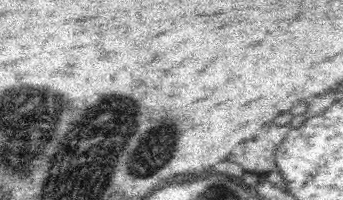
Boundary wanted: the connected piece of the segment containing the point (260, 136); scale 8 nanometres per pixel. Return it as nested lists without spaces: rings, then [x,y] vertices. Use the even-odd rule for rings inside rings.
[[[270,122],[264,125],[251,140],[238,144],[228,156],[227,161],[239,164],[245,172],[254,172],[257,175],[264,174],[264,172],[279,174],[276,152],[290,129],[292,129],[290,124],[277,126]]]

